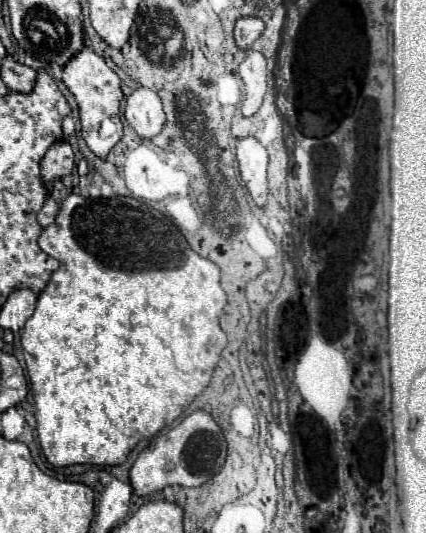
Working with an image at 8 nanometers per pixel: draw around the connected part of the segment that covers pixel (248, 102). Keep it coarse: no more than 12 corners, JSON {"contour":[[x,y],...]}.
{"contour":[[248,51],[238,73],[246,85],[242,115],[260,109],[266,79],[266,57]]}

